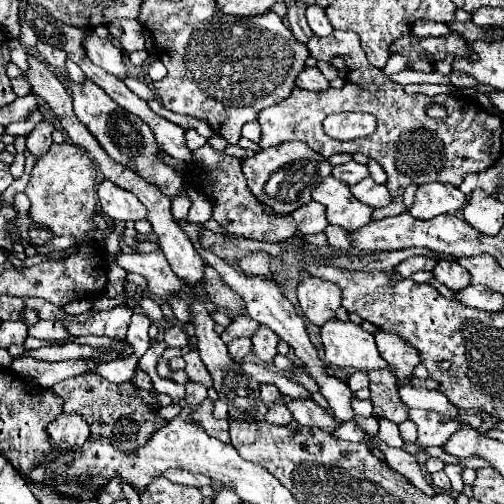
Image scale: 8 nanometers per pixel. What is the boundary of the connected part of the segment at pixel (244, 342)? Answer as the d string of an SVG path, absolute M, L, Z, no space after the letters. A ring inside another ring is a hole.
M238 338L238 340L232 340L232 342L228 344L228 354L230 354L234 360L238 360L238 362L240 362L242 358L246 358L250 350L252 350L250 338Z

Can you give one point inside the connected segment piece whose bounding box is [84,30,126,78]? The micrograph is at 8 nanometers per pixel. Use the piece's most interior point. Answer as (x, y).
(101, 51)

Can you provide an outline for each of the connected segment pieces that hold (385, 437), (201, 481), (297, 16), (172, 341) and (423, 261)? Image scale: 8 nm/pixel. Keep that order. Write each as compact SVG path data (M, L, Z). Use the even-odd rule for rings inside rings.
M378 420L380 422L380 432L378 432L378 438L382 442L386 442L388 446L394 446L394 448L402 448L402 438L400 438L400 432L398 432L398 426L390 420Z
M166 470L162 474L164 478L168 478L170 482L176 482L176 484L184 484L184 486L206 486L206 484L212 484L212 480L208 476L200 476L200 474L192 474L192 472L186 472L186 470Z
M292 2L288 6L288 24L290 24L290 30L294 32L294 36L302 42L306 42L308 38L308 26L304 22L304 4L302 2Z
M178 324L166 328L166 332L164 332L164 340L170 344L170 348L184 348L184 346L188 344L188 338L186 338L184 330L182 330Z
M410 256L410 258L406 258L402 264L396 266L396 272L400 272L404 278L408 278L410 274L414 274L414 272L418 272L418 270L428 270L428 272L432 272L438 260L440 260L440 258L436 258L436 256Z

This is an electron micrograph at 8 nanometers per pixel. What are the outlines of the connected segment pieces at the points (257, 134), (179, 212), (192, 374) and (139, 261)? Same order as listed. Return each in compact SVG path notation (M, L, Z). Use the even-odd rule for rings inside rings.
M257 121L248 122L242 128L242 137L247 138L255 143L261 139L261 129Z
M180 194L180 198L174 198L172 202L172 214L176 220L184 220L186 214L188 214L188 208L190 208L190 198L184 194Z
M190 350L188 354L184 354L184 360L186 360L188 378L194 380L194 382L202 382L202 384L206 384L206 388L210 388L212 386L212 378L210 378L204 362L198 356L198 350Z
M162 250L154 252L118 252L118 254L108 254L106 256L110 262L122 266L126 272L136 272L146 278L148 290L160 298L168 300L168 296L178 294L184 282L176 278L172 268L168 266Z

